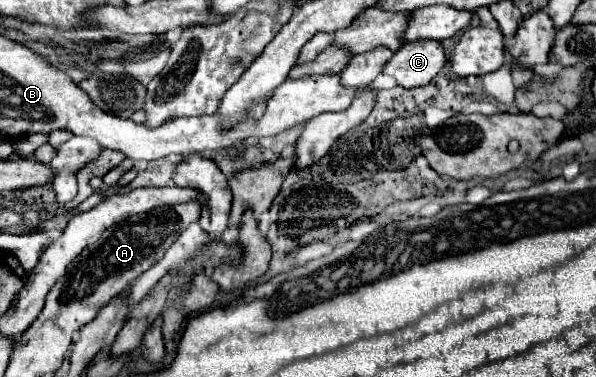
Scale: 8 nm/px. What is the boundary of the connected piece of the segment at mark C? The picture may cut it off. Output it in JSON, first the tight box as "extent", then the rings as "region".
{"extent":[381,40,447,88],"region":[[[415,40],[415,42],[403,44],[393,54],[393,58],[383,66],[381,72],[393,76],[397,80],[397,84],[403,86],[403,88],[417,88],[417,86],[429,84],[439,74],[439,70],[443,68],[445,60],[447,58],[445,58],[445,52],[441,48],[441,42],[437,42],[437,40]]]}

